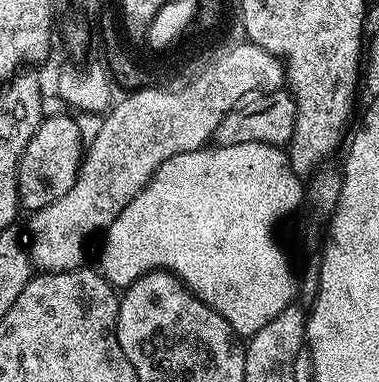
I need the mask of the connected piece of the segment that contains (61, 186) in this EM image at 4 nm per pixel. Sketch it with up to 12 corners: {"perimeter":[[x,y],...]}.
{"perimeter":[[49,113],[16,170],[35,212],[74,188],[86,144],[75,117]]}

